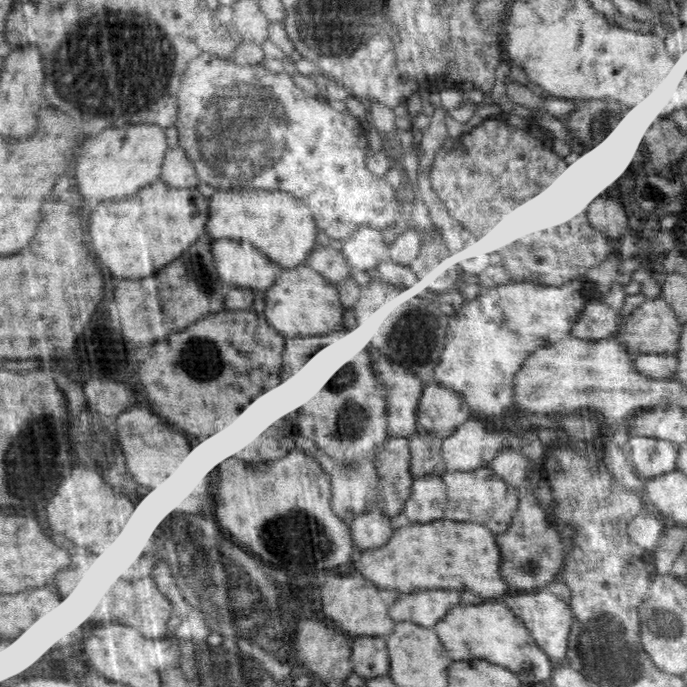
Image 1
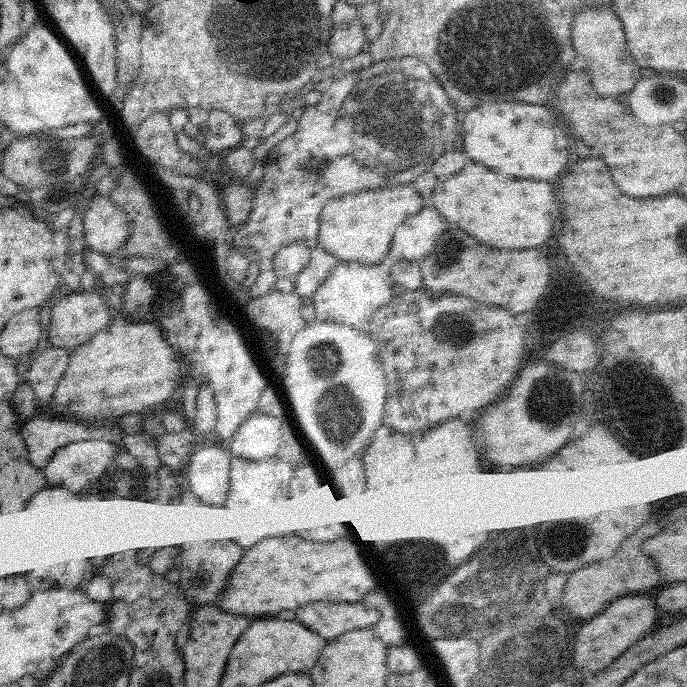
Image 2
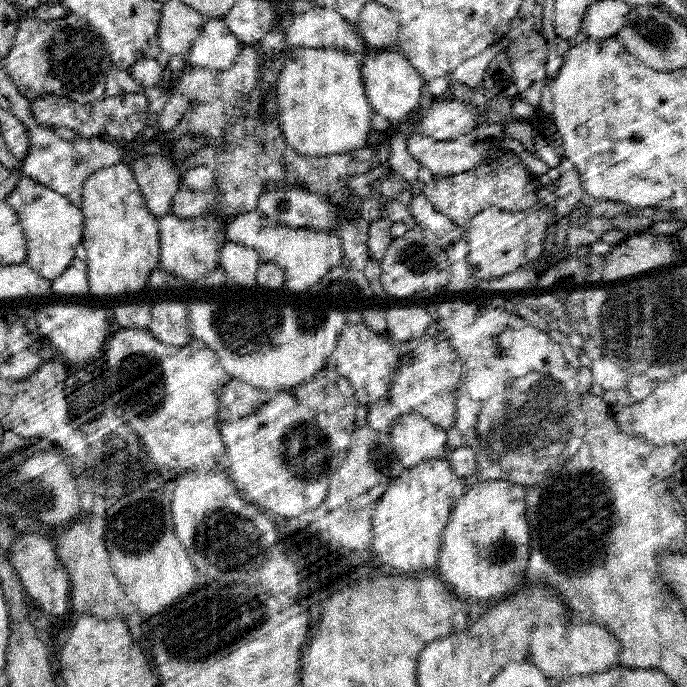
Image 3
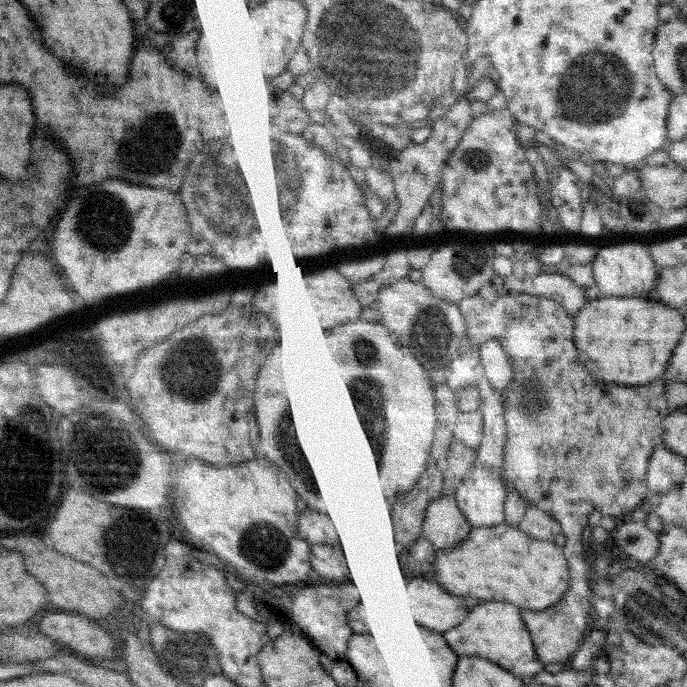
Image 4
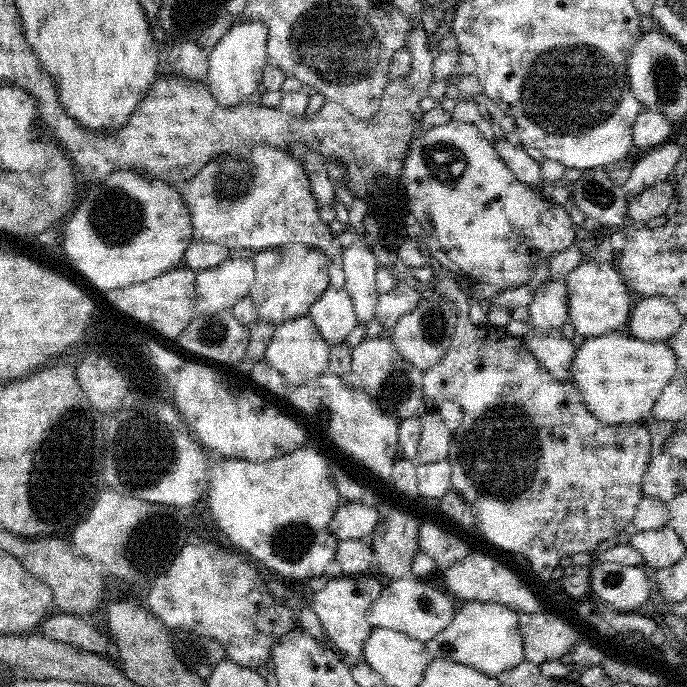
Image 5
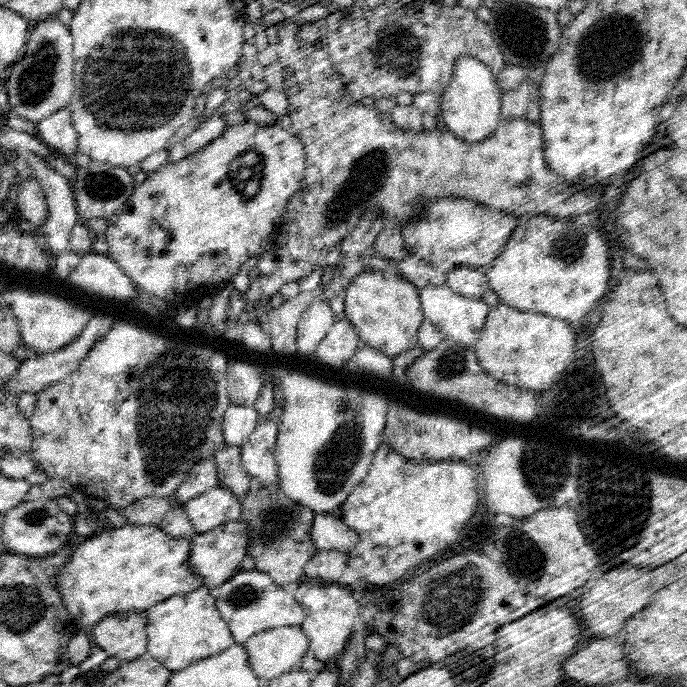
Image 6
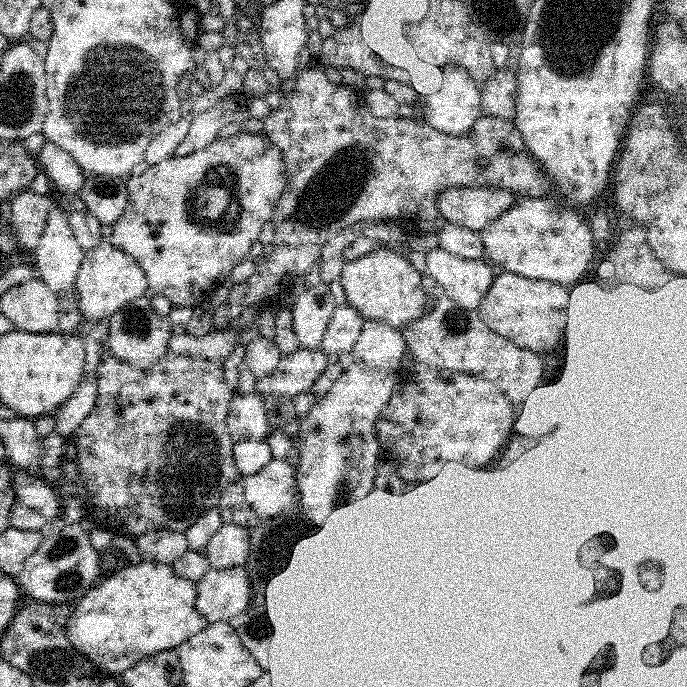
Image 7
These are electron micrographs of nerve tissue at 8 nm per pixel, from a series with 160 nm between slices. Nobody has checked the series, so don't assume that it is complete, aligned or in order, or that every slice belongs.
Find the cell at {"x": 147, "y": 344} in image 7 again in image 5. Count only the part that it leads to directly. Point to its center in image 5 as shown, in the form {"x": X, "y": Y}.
{"x": 548, "y": 310}

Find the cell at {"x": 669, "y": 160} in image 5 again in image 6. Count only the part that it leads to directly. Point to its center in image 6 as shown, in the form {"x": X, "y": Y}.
{"x": 63, "y": 218}

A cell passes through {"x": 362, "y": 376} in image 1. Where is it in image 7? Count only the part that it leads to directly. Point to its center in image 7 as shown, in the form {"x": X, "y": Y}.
{"x": 335, "y": 476}

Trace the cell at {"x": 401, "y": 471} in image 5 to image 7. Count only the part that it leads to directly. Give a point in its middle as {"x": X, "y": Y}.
{"x": 271, "y": 493}

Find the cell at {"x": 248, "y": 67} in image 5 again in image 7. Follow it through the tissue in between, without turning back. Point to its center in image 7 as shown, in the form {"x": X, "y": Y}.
{"x": 449, "y": 101}

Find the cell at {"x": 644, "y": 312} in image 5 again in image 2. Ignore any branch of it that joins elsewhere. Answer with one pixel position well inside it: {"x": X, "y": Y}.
{"x": 21, "y": 336}

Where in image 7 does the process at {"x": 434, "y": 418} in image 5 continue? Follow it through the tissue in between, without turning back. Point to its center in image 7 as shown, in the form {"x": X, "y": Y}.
{"x": 247, "y": 419}

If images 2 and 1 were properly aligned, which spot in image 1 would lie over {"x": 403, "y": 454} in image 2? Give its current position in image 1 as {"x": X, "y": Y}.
{"x": 282, "y": 489}

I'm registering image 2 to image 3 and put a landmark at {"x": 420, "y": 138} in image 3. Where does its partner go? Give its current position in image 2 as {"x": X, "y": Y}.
{"x": 137, "y": 271}

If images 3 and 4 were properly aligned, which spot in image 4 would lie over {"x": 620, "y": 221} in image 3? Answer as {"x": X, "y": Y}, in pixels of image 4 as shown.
{"x": 494, "y": 83}

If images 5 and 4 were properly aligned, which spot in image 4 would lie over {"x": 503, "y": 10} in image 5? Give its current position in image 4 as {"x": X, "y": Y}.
{"x": 524, "y": 13}

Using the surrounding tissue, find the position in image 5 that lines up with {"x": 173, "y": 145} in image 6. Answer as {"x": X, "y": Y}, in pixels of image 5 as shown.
{"x": 524, "y": 155}

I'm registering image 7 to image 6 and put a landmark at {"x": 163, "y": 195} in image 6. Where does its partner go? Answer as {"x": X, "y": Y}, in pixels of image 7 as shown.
{"x": 153, "y": 192}

